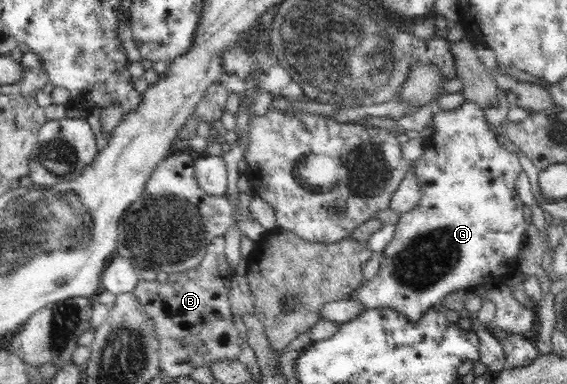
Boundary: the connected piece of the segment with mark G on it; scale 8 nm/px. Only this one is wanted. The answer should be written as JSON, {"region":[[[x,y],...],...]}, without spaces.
{"region":[[[466,100],[459,107],[453,110],[438,110],[432,116],[432,122],[435,126],[435,130],[430,133],[428,139],[425,139],[426,151],[420,159],[411,163],[412,170],[416,172],[416,178],[420,181],[420,192],[422,197],[418,201],[418,205],[400,215],[396,223],[395,235],[393,241],[384,249],[381,259],[380,272],[371,281],[365,281],[354,294],[351,294],[350,301],[357,301],[365,307],[365,311],[368,309],[384,309],[384,307],[390,307],[400,311],[409,321],[419,321],[422,315],[432,309],[434,305],[443,301],[444,297],[448,293],[454,293],[458,291],[465,291],[470,293],[474,291],[476,287],[482,287],[482,285],[500,285],[500,283],[506,284],[506,279],[510,279],[512,275],[516,275],[519,271],[518,266],[518,253],[520,253],[520,247],[522,247],[522,237],[526,233],[527,224],[524,220],[524,203],[518,197],[514,188],[514,182],[518,177],[522,166],[518,157],[514,155],[514,152],[506,150],[500,146],[498,138],[494,132],[490,132],[490,124],[486,119],[484,110],[474,102]]]}

